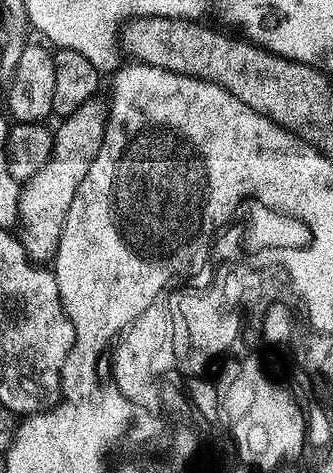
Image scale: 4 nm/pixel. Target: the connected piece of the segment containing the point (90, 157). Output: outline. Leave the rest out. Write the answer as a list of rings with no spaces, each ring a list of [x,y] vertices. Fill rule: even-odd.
[[[96,98],[86,101],[82,106],[78,106],[78,110],[74,110],[74,114],[63,117],[59,121],[60,129],[57,127],[54,132],[54,146],[50,162],[46,162],[46,166],[42,166],[42,170],[38,170],[38,174],[34,174],[34,178],[27,180],[21,189],[20,214],[22,224],[25,224],[22,243],[33,261],[44,262],[47,256],[48,259],[55,257],[62,226],[66,222],[66,214],[70,210],[70,202],[74,202],[74,194],[78,194],[78,186],[82,182],[82,178],[86,178],[86,170],[90,170],[90,162],[94,162],[94,158],[102,146],[106,108],[103,103],[99,104],[98,101],[99,99]]]

